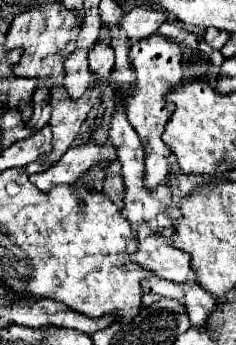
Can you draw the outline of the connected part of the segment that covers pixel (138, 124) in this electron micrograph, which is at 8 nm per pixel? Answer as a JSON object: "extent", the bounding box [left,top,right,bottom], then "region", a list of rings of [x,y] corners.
{"extent":[126,34,182,190],"region":[[[154,34],[152,38],[138,40],[138,44],[130,46],[130,64],[136,74],[136,82],[130,88],[130,94],[126,98],[126,116],[134,130],[138,132],[142,146],[144,146],[144,186],[154,190],[160,184],[166,184],[170,180],[170,148],[162,142],[162,132],[166,122],[170,120],[170,114],[174,112],[174,104],[168,102],[168,94],[182,84],[182,50],[176,42],[166,40],[160,34]]]}

